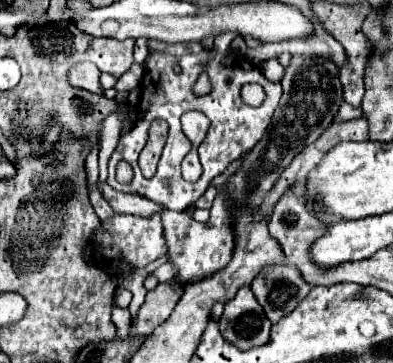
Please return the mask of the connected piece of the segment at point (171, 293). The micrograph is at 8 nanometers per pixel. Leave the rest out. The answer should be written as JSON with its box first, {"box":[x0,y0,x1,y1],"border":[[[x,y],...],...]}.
{"box":[130,281,182,335],"border":[[[172,281],[158,283],[154,291],[148,291],[146,300],[139,309],[138,317],[130,323],[130,331],[134,335],[148,335],[152,333],[166,317],[170,317],[174,305],[178,303],[182,289],[170,285]]]}

